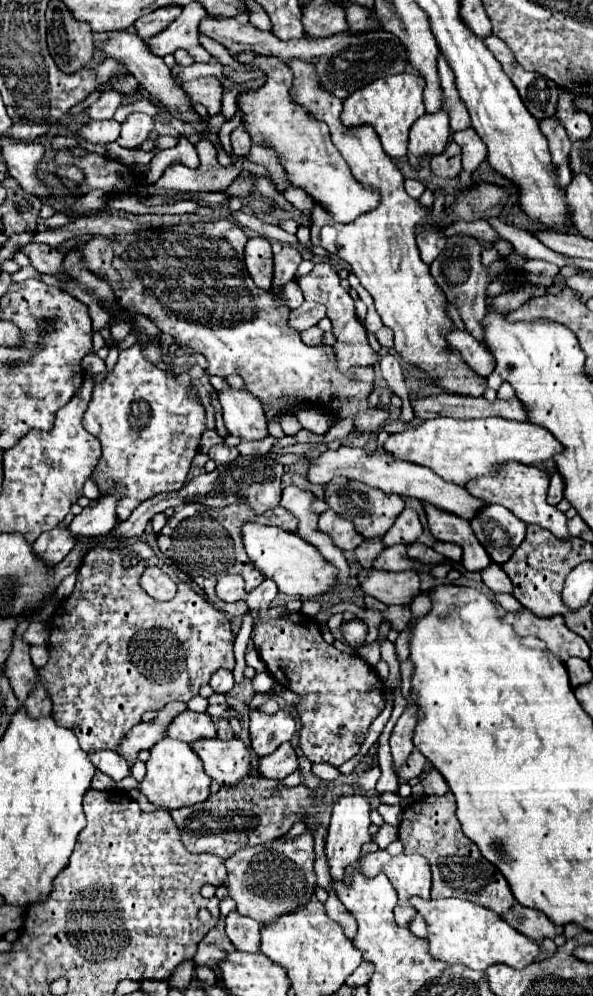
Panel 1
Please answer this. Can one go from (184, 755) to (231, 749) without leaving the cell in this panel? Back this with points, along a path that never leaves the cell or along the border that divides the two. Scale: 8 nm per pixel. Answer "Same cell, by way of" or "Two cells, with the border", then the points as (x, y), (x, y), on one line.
Two cells, with the border (191, 745), (194, 752), (203, 762), (204, 772), (213, 781)

